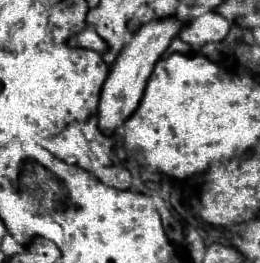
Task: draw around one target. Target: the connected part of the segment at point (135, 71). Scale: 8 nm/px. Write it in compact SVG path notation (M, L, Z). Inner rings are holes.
M176 17L148 22L122 48L122 52L114 60L114 64L102 84L102 94L100 94L100 104L98 104L98 126L104 134L116 132L122 126L122 122L126 122L126 118L130 118L130 114L134 114L134 110L138 108L138 102L142 100L142 90L154 70L154 64L164 54L164 50L170 46L172 38L178 34L178 30L181 30L182 26L185 26L185 23Z

